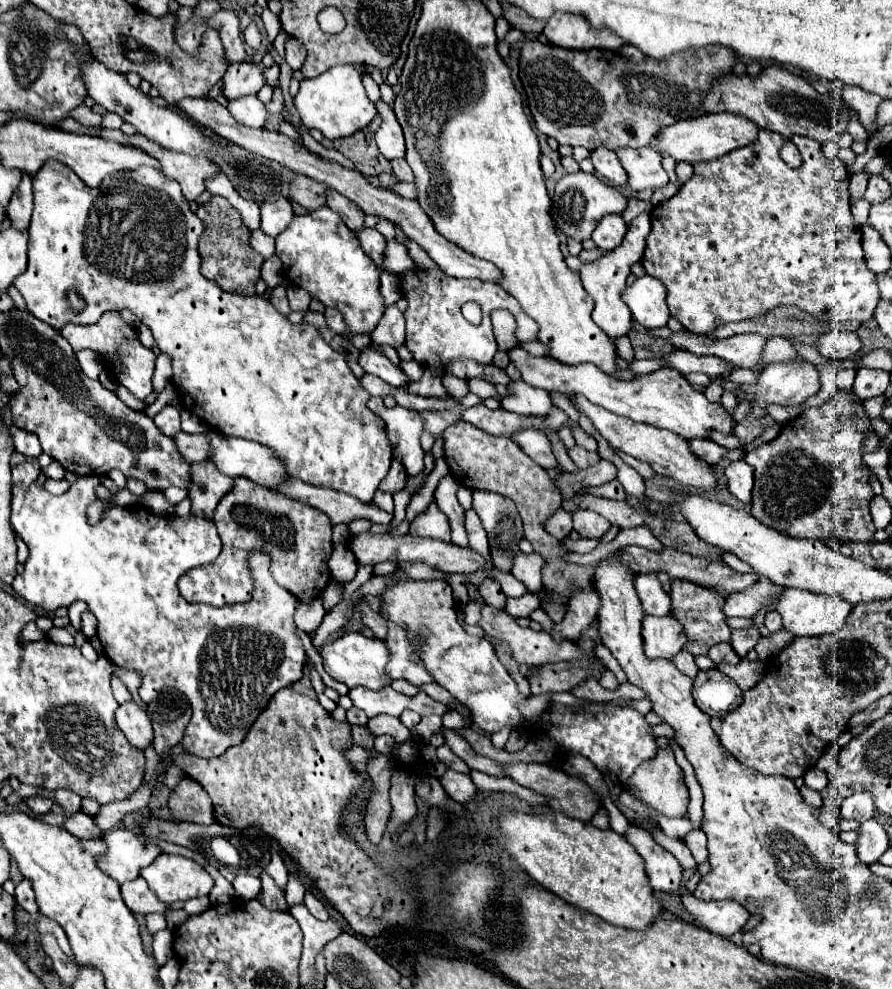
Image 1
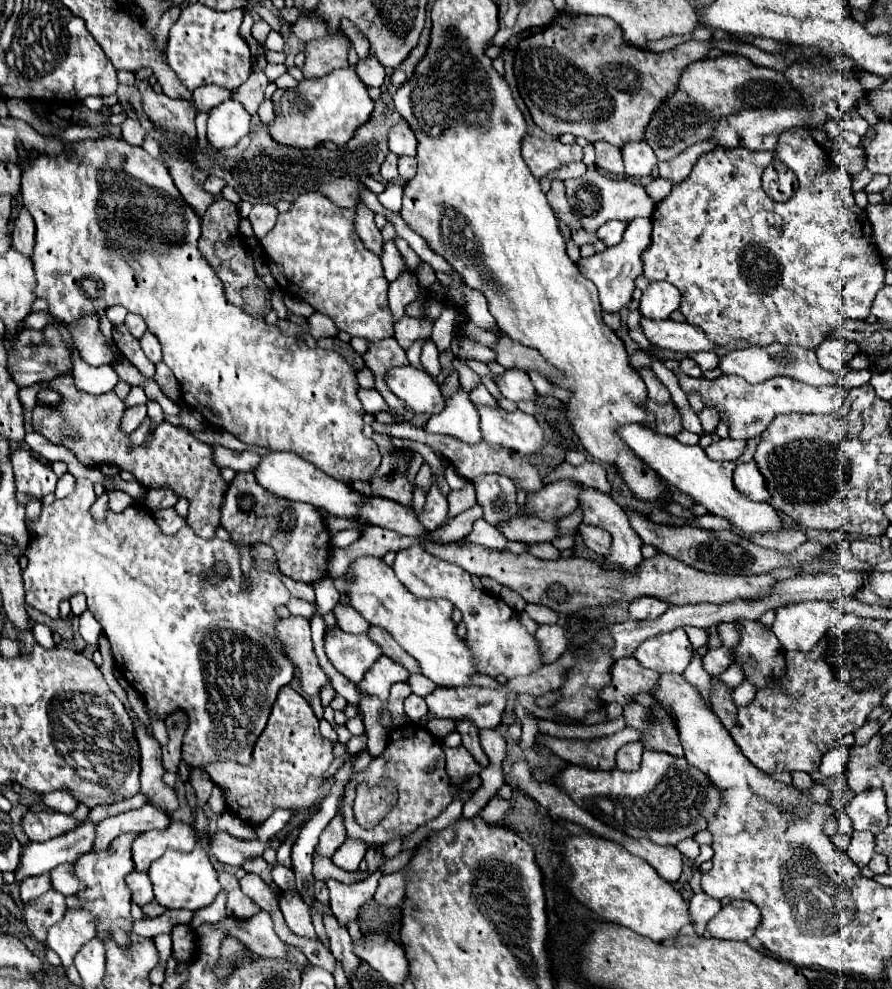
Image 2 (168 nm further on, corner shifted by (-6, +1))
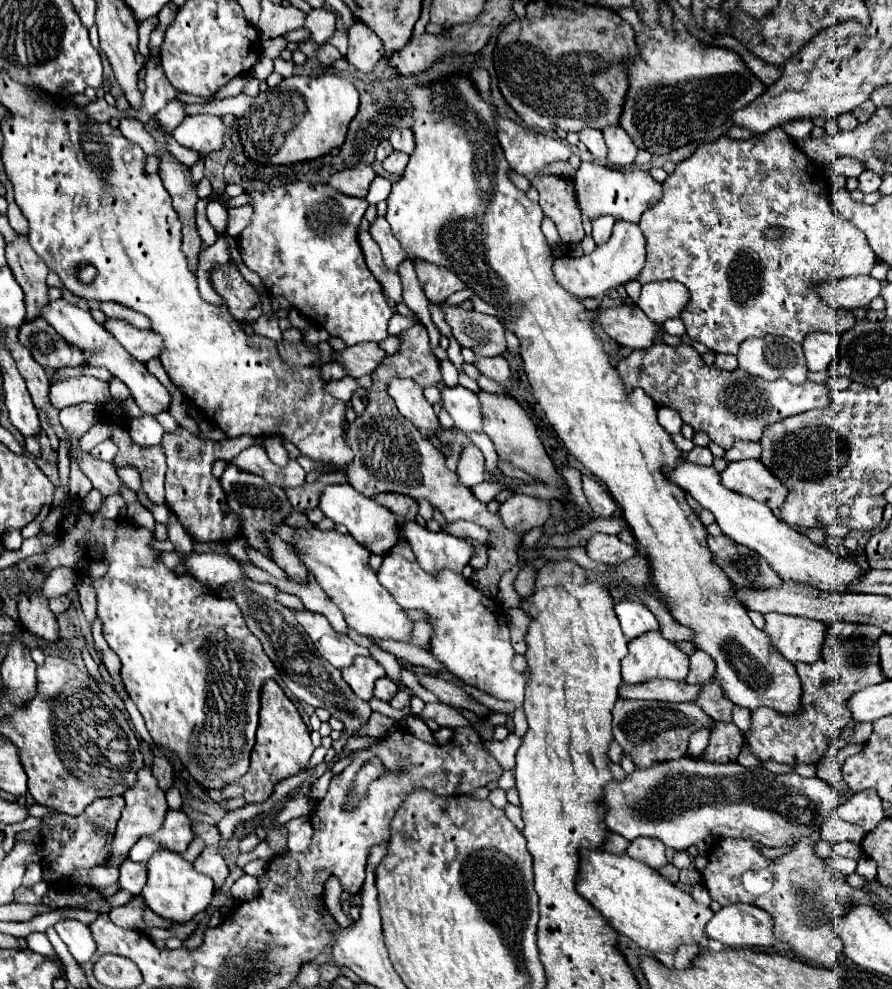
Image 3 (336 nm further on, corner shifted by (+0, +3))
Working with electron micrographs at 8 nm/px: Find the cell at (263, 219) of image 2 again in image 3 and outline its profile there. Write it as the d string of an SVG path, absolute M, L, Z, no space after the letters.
M240 206L240 208L228 208L228 224L226 224L226 232L234 238L240 236L240 230L244 230L244 226L248 226L248 220L252 218L252 206Z

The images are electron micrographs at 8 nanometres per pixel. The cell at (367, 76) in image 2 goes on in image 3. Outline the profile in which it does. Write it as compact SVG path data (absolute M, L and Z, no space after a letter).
M356 22L350 32L350 44L348 44L348 54L346 60L354 64L362 72L370 72L374 64L386 54L380 38L362 22Z

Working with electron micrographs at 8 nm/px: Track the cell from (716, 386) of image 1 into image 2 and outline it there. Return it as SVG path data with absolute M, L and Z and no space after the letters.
M704 408L700 414L698 414L702 426L704 426L704 434L710 434L714 432L718 420L720 420L720 414L714 408Z

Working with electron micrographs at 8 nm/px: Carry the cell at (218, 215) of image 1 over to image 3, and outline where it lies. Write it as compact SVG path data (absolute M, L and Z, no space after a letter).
M224 264L212 270L214 290L226 300L228 310L240 322L254 322L262 316L262 304L254 286L250 286L232 264Z

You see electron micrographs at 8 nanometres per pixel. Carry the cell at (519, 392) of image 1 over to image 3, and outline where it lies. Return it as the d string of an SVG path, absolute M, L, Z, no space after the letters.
M478 356L476 362L474 362L474 366L476 366L482 374L486 374L488 378L496 380L498 384L504 384L504 382L508 380L508 376L510 376L508 362L506 362L502 356L498 356L498 358L482 358L482 356Z

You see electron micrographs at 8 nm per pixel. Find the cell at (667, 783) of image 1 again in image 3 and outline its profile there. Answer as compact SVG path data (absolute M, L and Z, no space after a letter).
M680 758L676 762L662 762L648 770L634 770L626 780L612 782L604 788L604 802L608 808L606 826L634 840L638 836L652 836L666 842L668 848L686 850L688 846L704 840L706 836L730 836L730 838L748 838L762 846L792 846L794 840L818 832L820 826L836 814L840 806L840 794L820 778L802 778L794 772L790 774L772 774L766 768L744 768L738 762L728 764L710 764L704 760Z

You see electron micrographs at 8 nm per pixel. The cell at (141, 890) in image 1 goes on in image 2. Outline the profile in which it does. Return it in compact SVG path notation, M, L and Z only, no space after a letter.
M130 872L130 876L126 876L126 884L132 892L132 902L138 904L140 908L154 900L152 882L144 872Z

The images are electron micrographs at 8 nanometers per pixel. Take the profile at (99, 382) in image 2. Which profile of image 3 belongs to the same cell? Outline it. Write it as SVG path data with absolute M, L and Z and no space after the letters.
M92 376L66 378L66 380L58 380L50 386L50 404L56 410L60 410L64 406L82 404L82 402L104 404L108 400L110 400L108 382L102 382Z

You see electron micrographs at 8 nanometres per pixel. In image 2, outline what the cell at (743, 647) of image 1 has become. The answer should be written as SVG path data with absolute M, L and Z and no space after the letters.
M732 664L732 666L726 670L726 674L720 674L718 678L724 680L730 688L736 688L736 686L742 682L744 672L742 672L742 668L738 668L738 664Z

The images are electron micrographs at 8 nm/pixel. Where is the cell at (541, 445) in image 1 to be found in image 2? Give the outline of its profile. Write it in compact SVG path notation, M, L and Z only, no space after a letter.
M478 408L478 414L484 440L502 444L524 456L544 450L544 430L534 416L520 410L506 412L498 408Z

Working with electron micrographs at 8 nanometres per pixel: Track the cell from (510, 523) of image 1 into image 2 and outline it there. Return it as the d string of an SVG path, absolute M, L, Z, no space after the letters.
M482 476L482 480L474 480L478 504L484 510L484 520L492 526L500 526L510 518L520 514L520 506L516 502L516 486L506 476Z

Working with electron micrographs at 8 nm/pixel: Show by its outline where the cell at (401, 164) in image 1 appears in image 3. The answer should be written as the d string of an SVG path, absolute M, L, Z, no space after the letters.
M392 152L388 158L384 158L382 168L386 172L390 172L390 174L402 174L404 168L406 168L406 164L408 164L408 158L410 156L404 154L404 152Z

